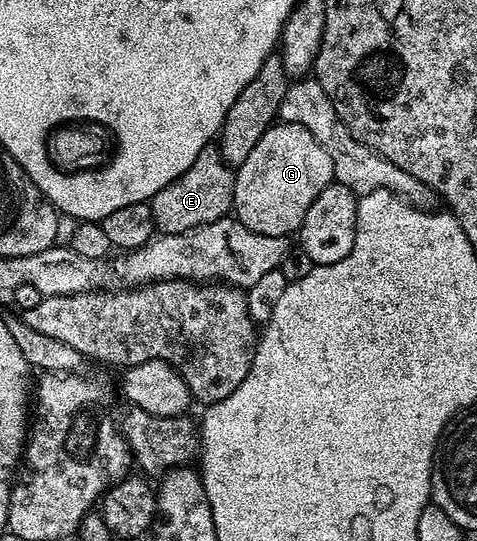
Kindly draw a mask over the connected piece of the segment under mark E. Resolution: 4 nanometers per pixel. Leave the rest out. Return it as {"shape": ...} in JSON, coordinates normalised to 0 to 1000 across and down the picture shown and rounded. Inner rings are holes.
{"shape":[[[455,270],[430,272],[411,298],[369,335],[344,342],[335,357],[314,370],[325,421],[342,434],[367,434],[407,427],[419,416],[436,416],[455,405],[472,405],[491,381],[493,311],[478,307],[465,294]]]}

